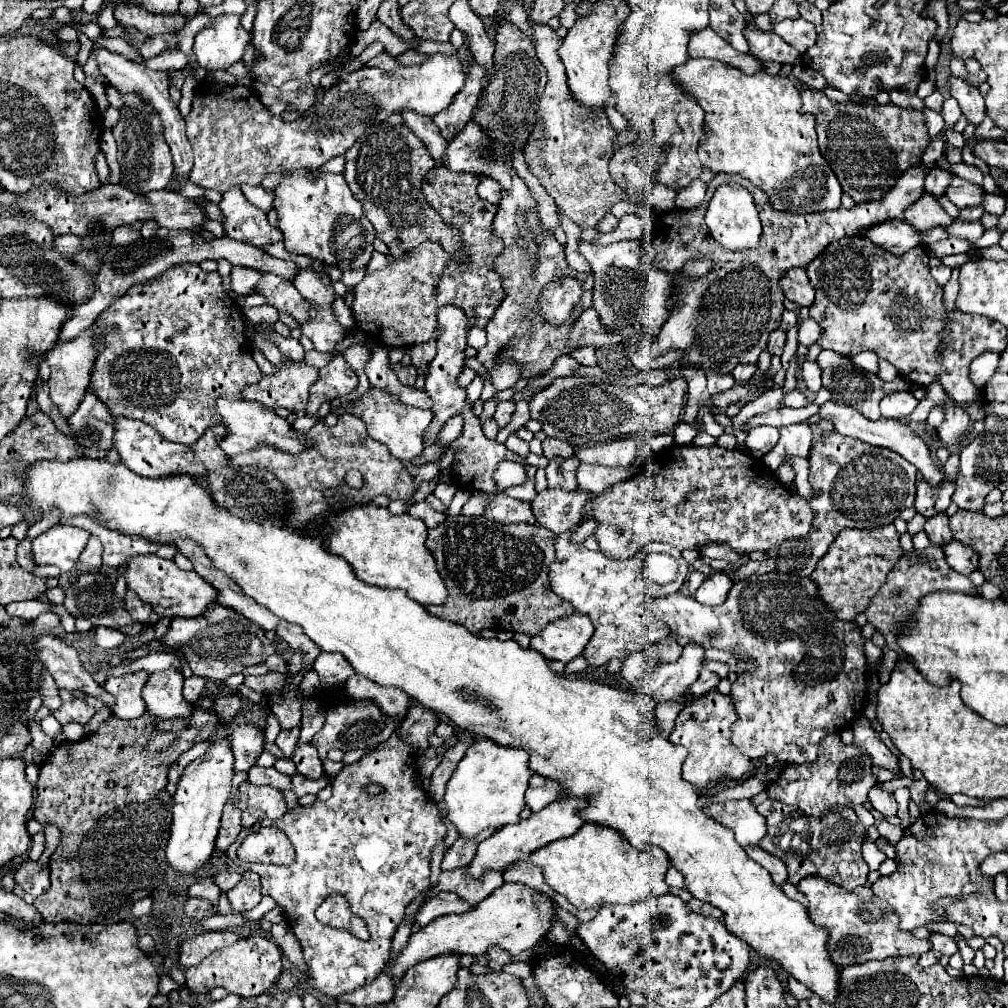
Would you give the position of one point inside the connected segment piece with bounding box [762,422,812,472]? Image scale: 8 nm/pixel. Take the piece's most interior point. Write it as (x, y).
(795, 441)

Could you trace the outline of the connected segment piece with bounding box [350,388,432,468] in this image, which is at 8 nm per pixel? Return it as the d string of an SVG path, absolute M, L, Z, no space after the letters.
M372 388L368 394L364 394L362 398L356 400L354 410L350 410L350 412L360 416L364 420L366 428L368 428L368 436L386 444L390 454L394 458L398 458L406 468L414 462L414 458L418 458L418 454L422 454L422 450L424 450L424 432L426 432L426 428L432 420L432 410L420 410L420 408L400 404L388 392Z

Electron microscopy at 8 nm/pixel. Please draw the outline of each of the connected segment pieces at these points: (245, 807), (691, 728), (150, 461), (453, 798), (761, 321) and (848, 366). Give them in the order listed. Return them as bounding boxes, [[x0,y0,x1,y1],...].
[[240,782,286,828],[668,690,756,790],[114,416,204,478],[444,738,528,840],[650,164,934,374],[816,350,896,420]]

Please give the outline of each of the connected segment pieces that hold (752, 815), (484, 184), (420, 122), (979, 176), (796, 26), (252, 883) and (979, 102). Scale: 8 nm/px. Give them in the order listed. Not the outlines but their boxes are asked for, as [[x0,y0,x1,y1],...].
[[704,800,766,846],[478,176,502,206],[400,110,448,164],[951,161,984,185],[774,16,816,54],[226,872,262,912],[950,74,986,126]]

